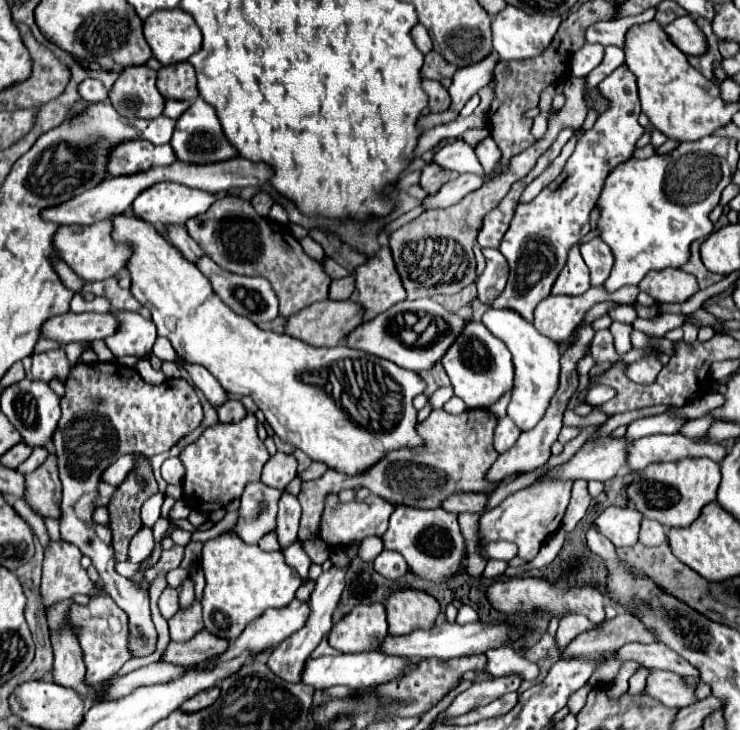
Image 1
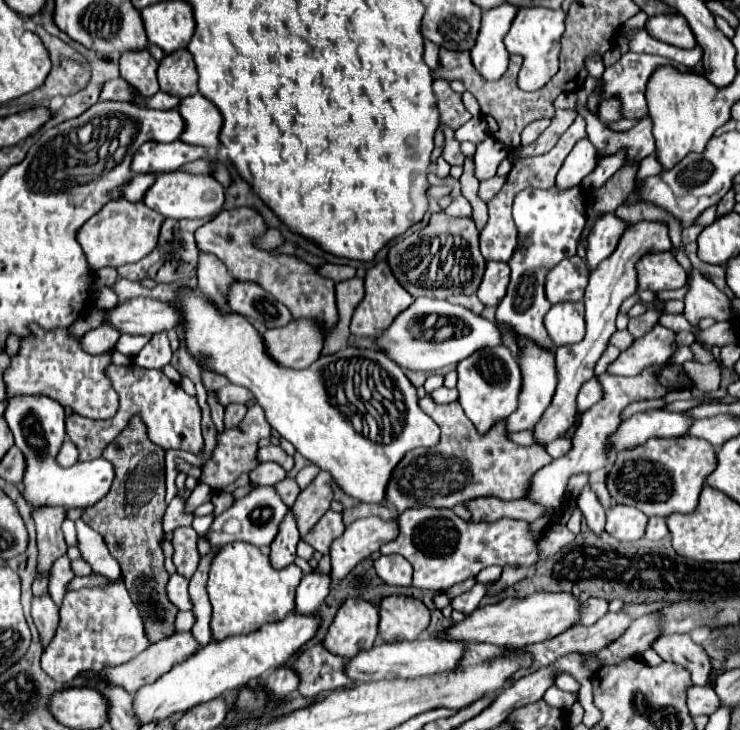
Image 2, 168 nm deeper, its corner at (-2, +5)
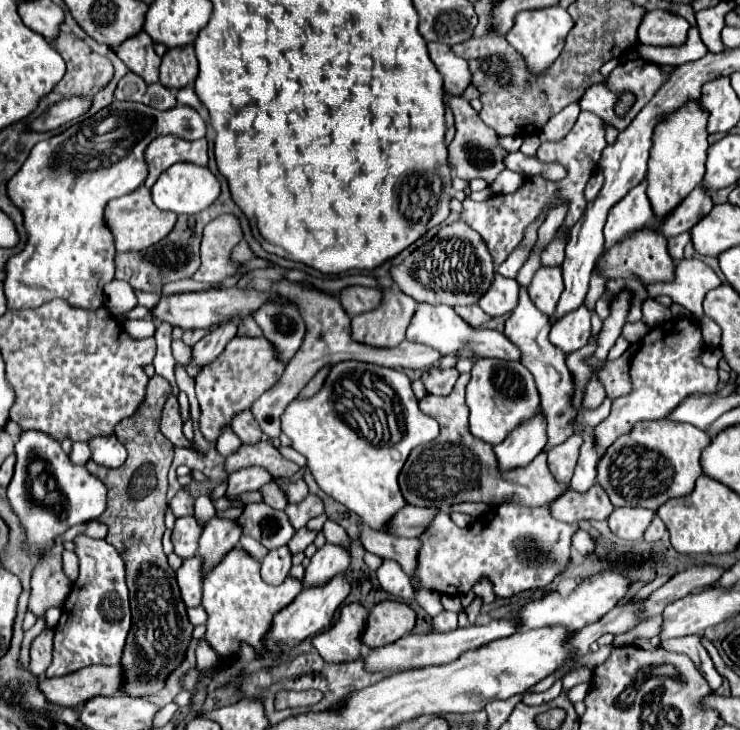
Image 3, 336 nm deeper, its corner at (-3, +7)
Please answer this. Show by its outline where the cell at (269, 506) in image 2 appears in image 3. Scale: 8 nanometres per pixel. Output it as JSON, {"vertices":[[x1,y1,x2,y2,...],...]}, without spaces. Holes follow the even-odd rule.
{"vertices":[[267,503,245,505,237,523,243,527,245,535,251,535,267,549,279,549,295,535,285,511,275,511]]}

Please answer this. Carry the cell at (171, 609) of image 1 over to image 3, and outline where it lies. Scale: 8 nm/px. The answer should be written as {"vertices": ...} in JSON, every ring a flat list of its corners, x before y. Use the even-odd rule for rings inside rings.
{"vertices":[[199,555,185,559,177,571,177,583,181,587,181,597,187,607,201,605,201,581,203,581,203,559]]}

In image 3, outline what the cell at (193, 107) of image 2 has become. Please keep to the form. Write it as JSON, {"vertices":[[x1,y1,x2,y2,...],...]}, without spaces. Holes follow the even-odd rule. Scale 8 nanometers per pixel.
{"vertices":[[191,85,177,91,177,101,179,101,181,105,189,105,189,107,199,109,201,113,205,113,205,111,203,111,203,105,201,105,201,101,199,101,199,97,195,95,195,89,193,89]]}

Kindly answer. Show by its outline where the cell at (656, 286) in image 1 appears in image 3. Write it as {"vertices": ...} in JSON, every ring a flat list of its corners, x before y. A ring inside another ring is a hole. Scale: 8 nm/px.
{"vertices":[[643,227,643,229,639,229,639,233,627,237,627,241,623,241,623,245,615,245,611,249,605,249,595,267,603,279,633,275,643,285,649,285,649,283,657,283,657,281,671,281,675,263,667,253,667,239,659,233,651,233,651,229]]}

